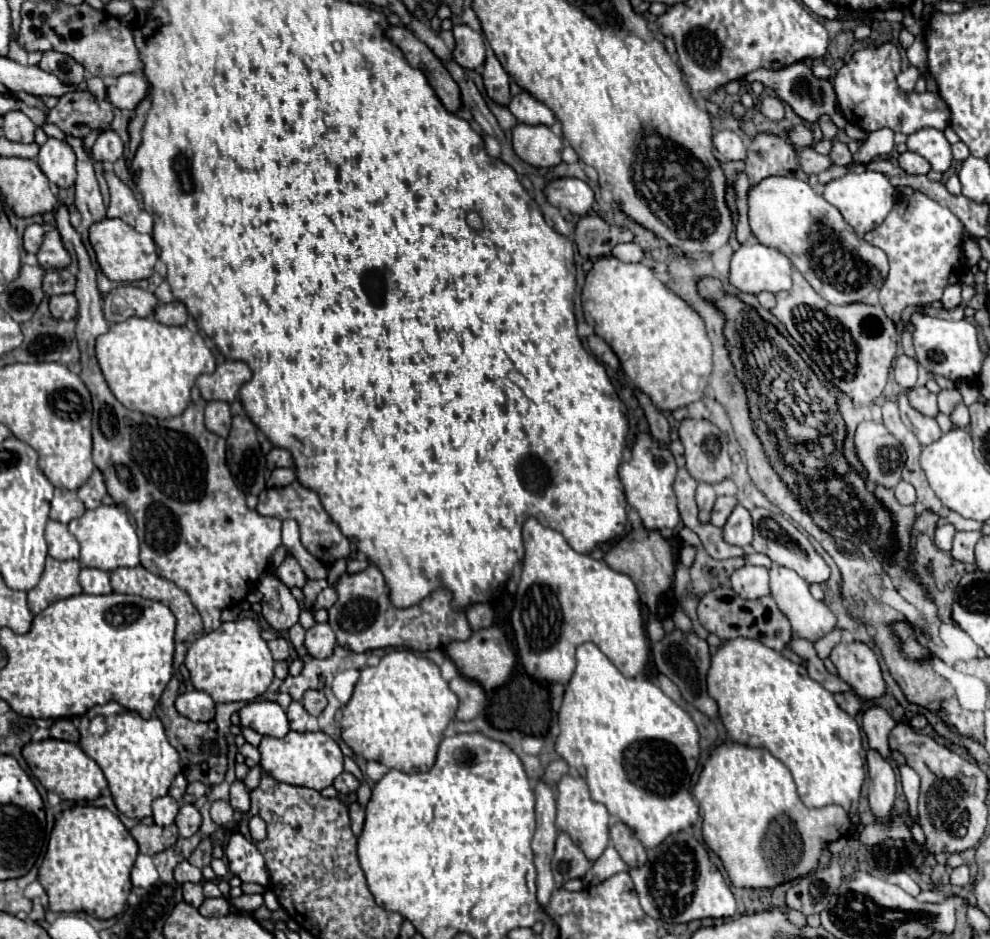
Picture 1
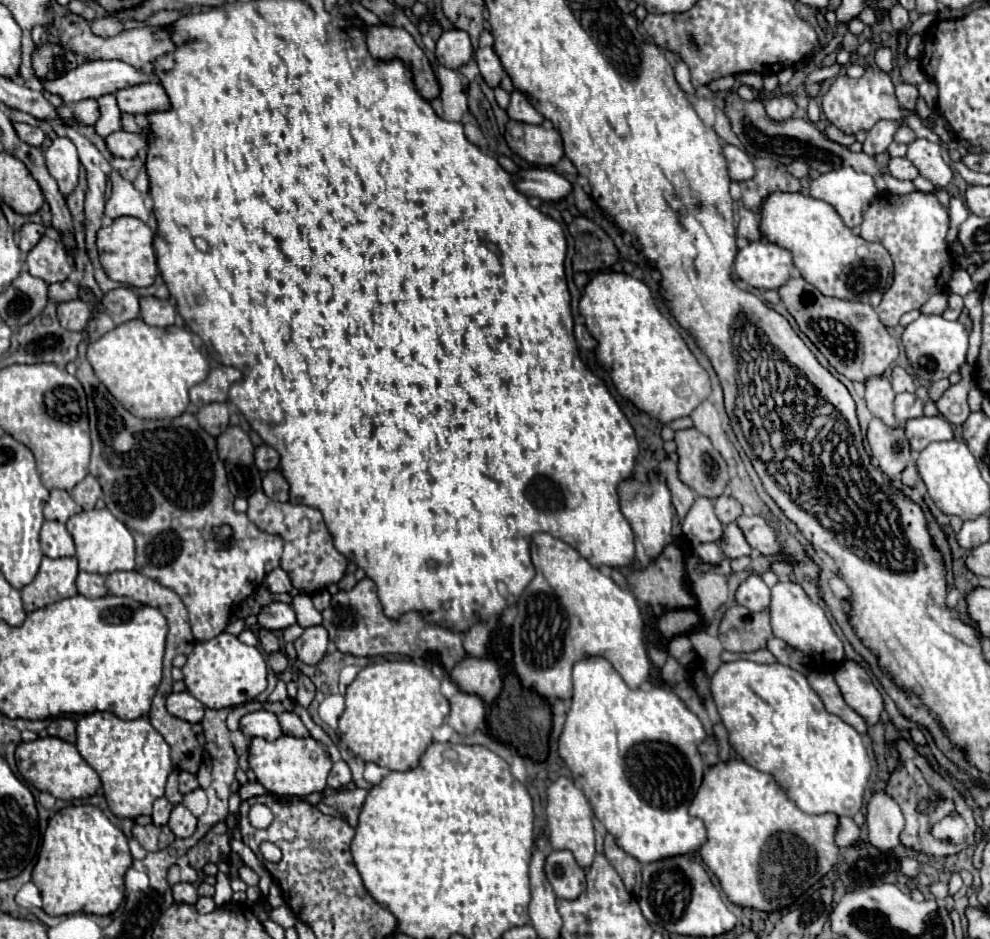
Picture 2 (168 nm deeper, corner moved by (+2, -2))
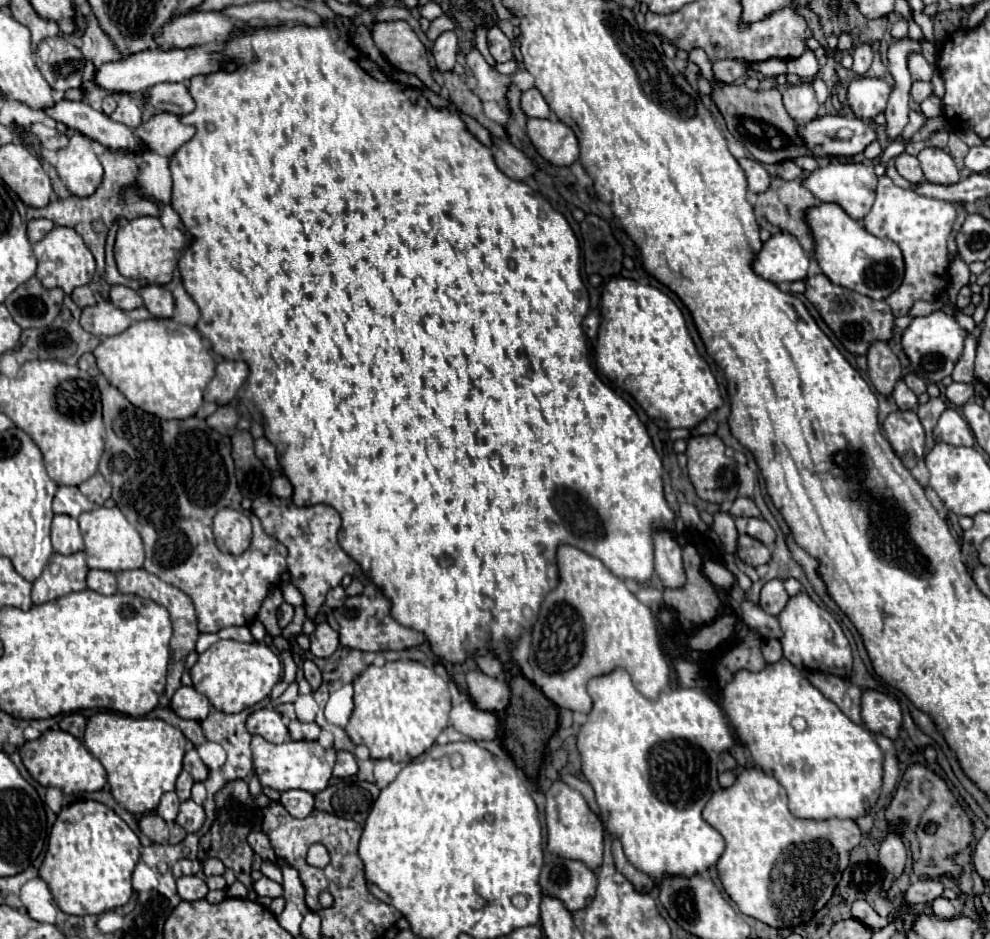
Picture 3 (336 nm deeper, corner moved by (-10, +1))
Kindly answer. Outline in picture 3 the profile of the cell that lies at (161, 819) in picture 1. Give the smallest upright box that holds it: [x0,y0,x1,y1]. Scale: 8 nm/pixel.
[156,791,180,821]

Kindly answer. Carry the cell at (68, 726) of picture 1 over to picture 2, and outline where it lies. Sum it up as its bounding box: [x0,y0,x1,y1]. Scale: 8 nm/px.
[46,718,76,744]

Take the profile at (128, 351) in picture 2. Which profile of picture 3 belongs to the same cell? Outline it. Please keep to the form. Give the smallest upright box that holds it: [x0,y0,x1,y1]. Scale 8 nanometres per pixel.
[94,319,216,419]

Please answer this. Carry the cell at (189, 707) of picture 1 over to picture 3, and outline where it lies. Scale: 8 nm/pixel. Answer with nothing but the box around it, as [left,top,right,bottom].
[172,687,212,721]

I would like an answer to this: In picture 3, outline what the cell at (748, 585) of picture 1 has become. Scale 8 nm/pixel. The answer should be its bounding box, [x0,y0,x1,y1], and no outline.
[758,579,790,615]

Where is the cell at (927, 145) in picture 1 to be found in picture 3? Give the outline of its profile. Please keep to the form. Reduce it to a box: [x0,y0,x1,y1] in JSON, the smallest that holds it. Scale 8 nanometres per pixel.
[918,147,960,185]

